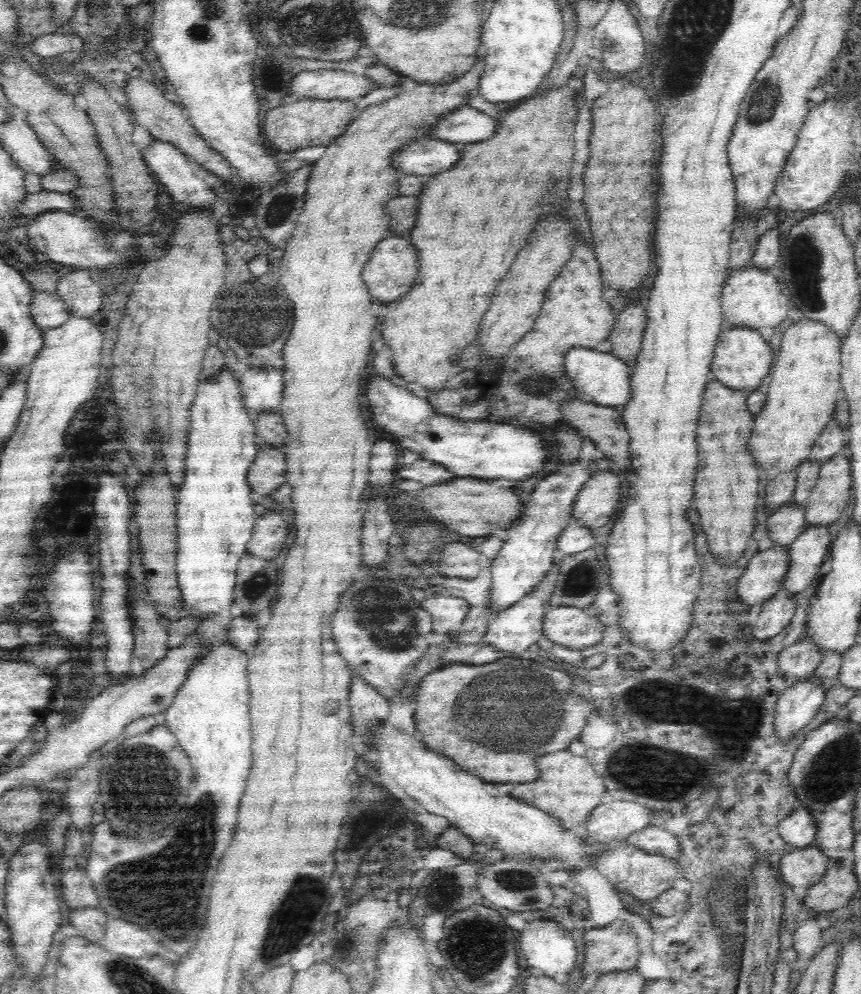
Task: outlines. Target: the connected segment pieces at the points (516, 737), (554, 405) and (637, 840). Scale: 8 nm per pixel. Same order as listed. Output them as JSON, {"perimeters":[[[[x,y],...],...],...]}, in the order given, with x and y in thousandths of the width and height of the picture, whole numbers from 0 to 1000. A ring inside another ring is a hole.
{"perimeters":[[[[628,661],[625,664],[638,672],[620,664],[583,662],[567,670],[525,668],[491,680],[480,696],[480,721],[487,742],[495,753],[520,762],[539,777],[546,777],[573,790],[590,787],[609,789],[623,785],[623,761],[639,759],[643,755],[657,755],[660,748],[675,739],[682,722],[692,712],[685,705],[662,694],[663,684],[655,676],[647,675],[650,672],[643,672],[646,666]]],[[[674,238],[668,241],[662,260],[655,265],[649,277],[636,288],[624,322],[619,330],[597,350],[581,376],[581,387],[575,394],[563,423],[581,425],[583,421],[610,421],[618,425],[646,429],[653,427],[652,406],[662,402],[677,402],[676,398],[655,372],[655,360],[662,350],[683,350],[692,352],[695,345],[704,344],[715,323],[710,307],[700,301],[698,270],[693,265],[691,254]]],[[[755,831],[746,833],[743,837],[736,837],[724,849],[778,864],[785,864],[785,856],[790,855],[787,841],[780,840],[774,833],[764,833],[764,831]]]]}

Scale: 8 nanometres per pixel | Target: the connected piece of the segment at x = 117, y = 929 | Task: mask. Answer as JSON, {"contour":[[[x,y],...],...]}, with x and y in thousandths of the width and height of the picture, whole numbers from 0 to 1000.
{"contour":[[[144,925],[124,927],[120,954],[149,965],[177,963],[187,951],[163,931]]]}

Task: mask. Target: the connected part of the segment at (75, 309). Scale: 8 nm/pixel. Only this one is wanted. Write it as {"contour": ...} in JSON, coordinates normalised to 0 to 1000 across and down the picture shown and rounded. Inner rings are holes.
{"contour":[[[99,271],[85,272],[75,278],[71,278],[67,281],[63,293],[69,300],[74,303],[74,306],[82,317],[102,321],[107,318],[111,318],[116,312],[116,306],[118,306],[118,292],[110,284],[110,278]]]}

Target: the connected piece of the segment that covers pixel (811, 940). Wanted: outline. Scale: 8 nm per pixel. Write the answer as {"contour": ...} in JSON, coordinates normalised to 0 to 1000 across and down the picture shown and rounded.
{"contour":[[[944,918],[931,932],[926,933],[922,940],[922,953],[925,957],[925,970],[927,978],[934,978],[945,964],[945,960],[956,954],[955,935],[949,929],[950,920]]]}

